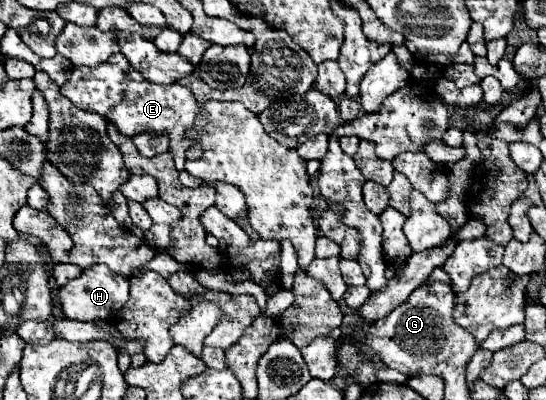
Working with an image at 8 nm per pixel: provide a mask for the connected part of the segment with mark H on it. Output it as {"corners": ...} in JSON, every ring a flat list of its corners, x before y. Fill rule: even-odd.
{"corners":[[94,265,94,267,84,269,80,277,66,283,60,289,58,297,60,297,62,311,68,319,74,319,74,321,112,321,114,315,118,315,118,311,126,305,128,291,130,291,128,279,124,279,122,275,114,275,114,271,110,271,106,265]]}

